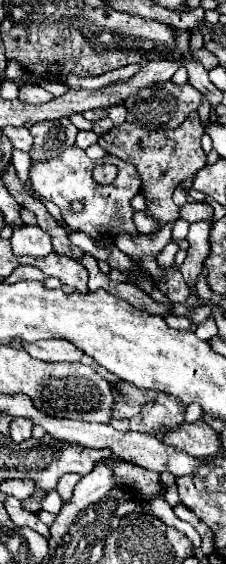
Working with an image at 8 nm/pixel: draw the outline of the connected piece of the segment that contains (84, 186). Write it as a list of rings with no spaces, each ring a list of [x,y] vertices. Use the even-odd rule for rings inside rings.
[[[78,146],[66,148],[62,152],[62,156],[46,160],[46,162],[38,162],[30,168],[30,178],[32,178],[32,188],[44,196],[48,202],[54,202],[60,210],[62,216],[66,220],[66,224],[74,230],[80,230],[92,238],[96,236],[138,236],[140,232],[134,226],[134,208],[132,208],[132,198],[140,192],[142,184],[140,184],[140,174],[136,172],[136,168],[128,162],[122,162],[120,158],[110,156],[110,164],[118,166],[118,176],[112,184],[98,184],[92,178],[92,170],[96,166],[94,160],[90,160],[86,156],[86,152]],[[72,202],[82,202],[84,210],[82,212],[72,212]]]

